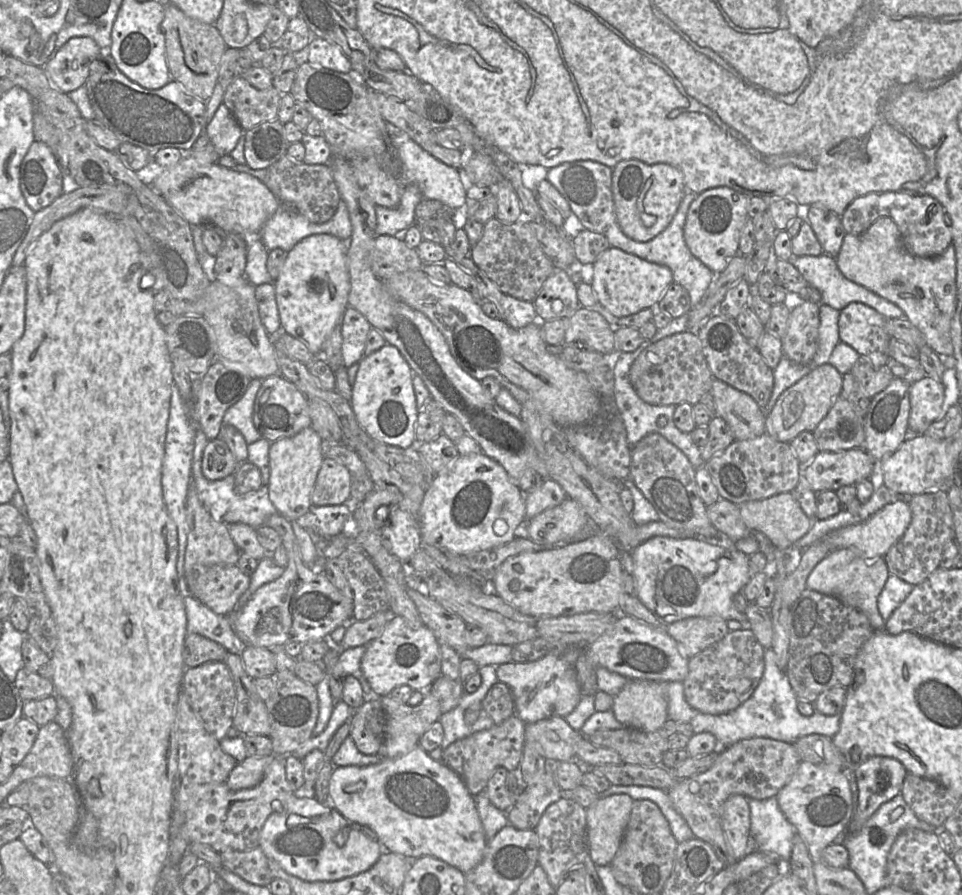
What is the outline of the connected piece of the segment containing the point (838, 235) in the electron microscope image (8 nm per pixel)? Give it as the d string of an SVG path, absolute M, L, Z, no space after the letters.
M811 205L808 208L807 221L824 253L836 258L846 235L841 216L820 205Z

